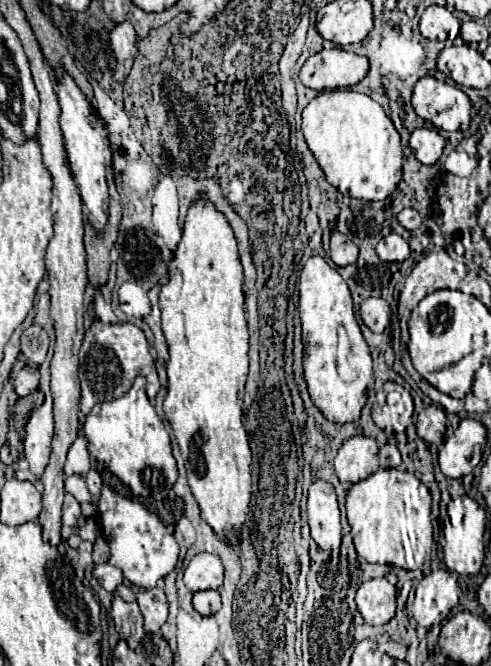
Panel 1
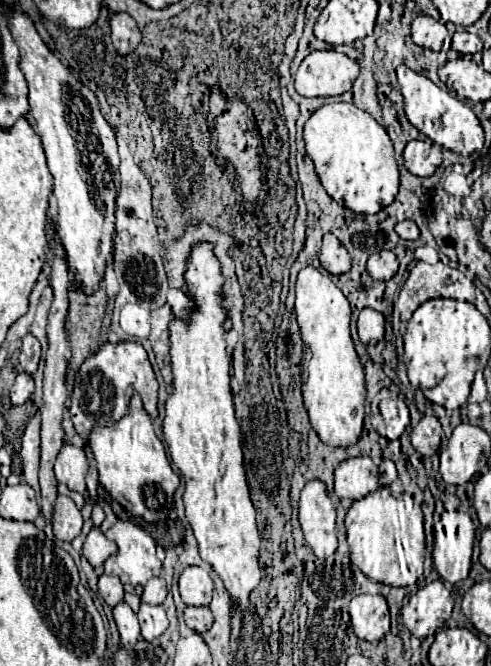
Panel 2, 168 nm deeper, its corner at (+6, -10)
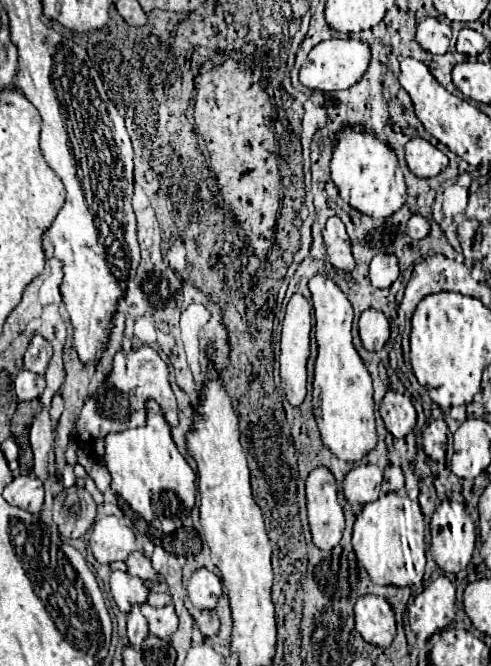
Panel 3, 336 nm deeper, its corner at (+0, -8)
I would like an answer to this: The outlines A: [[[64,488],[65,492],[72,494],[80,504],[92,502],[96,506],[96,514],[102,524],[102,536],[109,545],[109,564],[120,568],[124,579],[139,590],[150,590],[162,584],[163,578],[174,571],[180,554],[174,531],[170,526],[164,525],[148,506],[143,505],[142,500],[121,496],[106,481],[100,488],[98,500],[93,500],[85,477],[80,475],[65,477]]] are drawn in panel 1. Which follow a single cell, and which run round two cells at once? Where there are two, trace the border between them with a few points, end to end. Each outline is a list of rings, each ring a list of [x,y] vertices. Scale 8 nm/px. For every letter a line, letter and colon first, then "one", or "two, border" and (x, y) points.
A: one

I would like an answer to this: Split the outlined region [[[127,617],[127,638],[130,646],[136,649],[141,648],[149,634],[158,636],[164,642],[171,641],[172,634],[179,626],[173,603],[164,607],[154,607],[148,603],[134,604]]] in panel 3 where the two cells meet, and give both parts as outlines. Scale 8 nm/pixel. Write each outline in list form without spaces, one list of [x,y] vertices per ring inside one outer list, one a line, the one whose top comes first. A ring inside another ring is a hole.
[[[145,603],[141,605],[141,612],[148,622],[149,634],[158,636],[164,642],[171,641],[172,634],[179,626],[179,618],[173,603],[164,607],[154,607]]]
[[[134,604],[127,617],[127,638],[129,644],[132,648],[140,649],[142,642],[149,636],[148,622],[142,615],[141,605]]]

